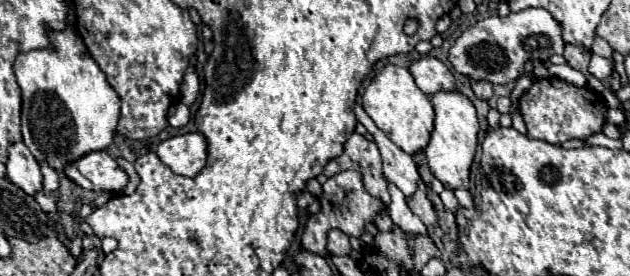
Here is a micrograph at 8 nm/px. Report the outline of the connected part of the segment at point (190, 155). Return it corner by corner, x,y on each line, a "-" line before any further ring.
199,132
181,134
181,136
175,136
175,138
161,142
157,146
157,156
175,174
195,176
205,166
207,144

